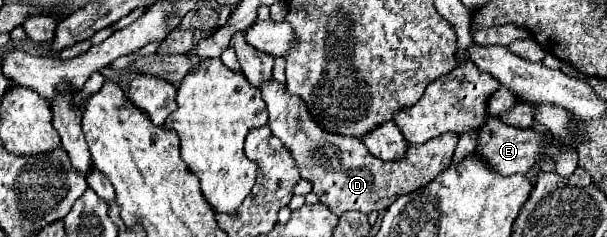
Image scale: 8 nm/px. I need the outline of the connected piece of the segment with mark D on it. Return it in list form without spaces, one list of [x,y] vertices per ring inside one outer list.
[[[264,80],[260,90],[268,106],[268,126],[272,134],[280,138],[280,142],[290,150],[300,170],[300,178],[312,184],[314,192],[320,196],[320,202],[328,206],[336,216],[342,216],[346,210],[360,210],[364,214],[372,210],[386,210],[388,204],[396,200],[396,196],[414,192],[430,184],[438,174],[442,174],[450,166],[452,154],[458,144],[458,138],[454,134],[448,134],[428,140],[420,146],[408,146],[400,162],[384,162],[372,156],[360,140],[336,132],[326,132],[312,118],[310,108],[304,104],[304,100],[290,94],[288,88],[278,80]]]

